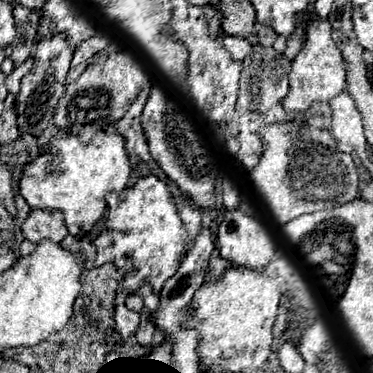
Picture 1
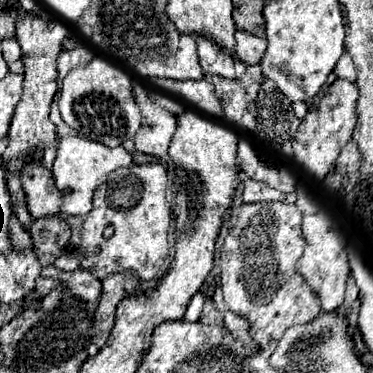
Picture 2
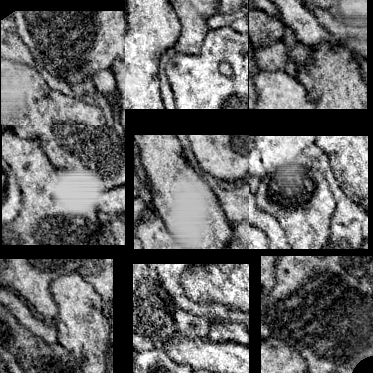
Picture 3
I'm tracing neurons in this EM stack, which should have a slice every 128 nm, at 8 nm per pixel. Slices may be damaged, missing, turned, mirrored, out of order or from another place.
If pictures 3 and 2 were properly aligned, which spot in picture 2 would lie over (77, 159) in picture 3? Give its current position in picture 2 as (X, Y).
(287, 244)

